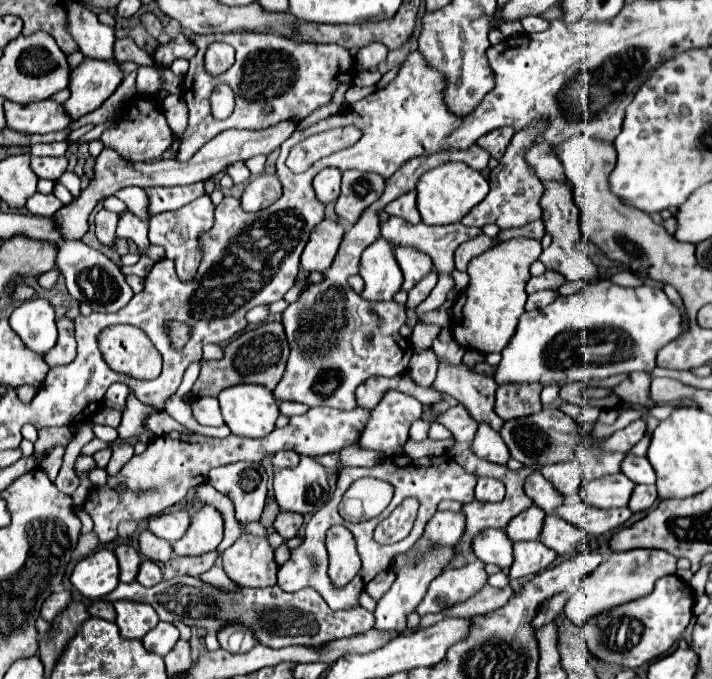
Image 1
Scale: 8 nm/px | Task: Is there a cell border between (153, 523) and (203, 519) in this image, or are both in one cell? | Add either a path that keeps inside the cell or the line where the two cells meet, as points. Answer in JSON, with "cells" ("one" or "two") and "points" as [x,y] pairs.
{"cells":"two","points":[[171,543],[177,542],[182,536],[184,536],[186,530],[188,530],[188,526],[190,525],[191,520],[191,513]]}

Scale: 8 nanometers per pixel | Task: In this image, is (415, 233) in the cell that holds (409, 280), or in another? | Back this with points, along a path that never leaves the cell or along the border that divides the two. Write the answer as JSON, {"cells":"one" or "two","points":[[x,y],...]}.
{"cells":"two","points":[[394,246],[411,245],[411,247],[420,249],[422,252],[428,253],[428,256],[430,256],[432,262],[434,263],[433,269]]}

